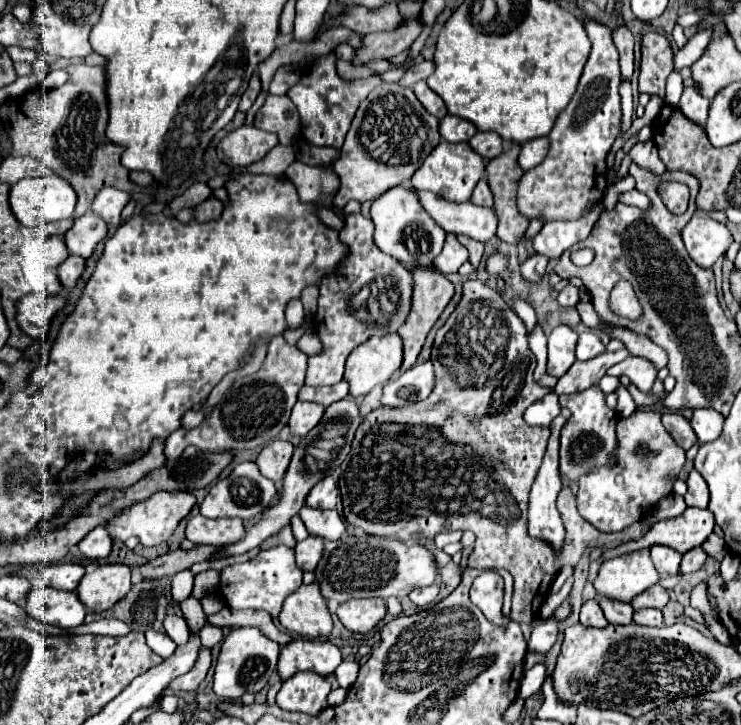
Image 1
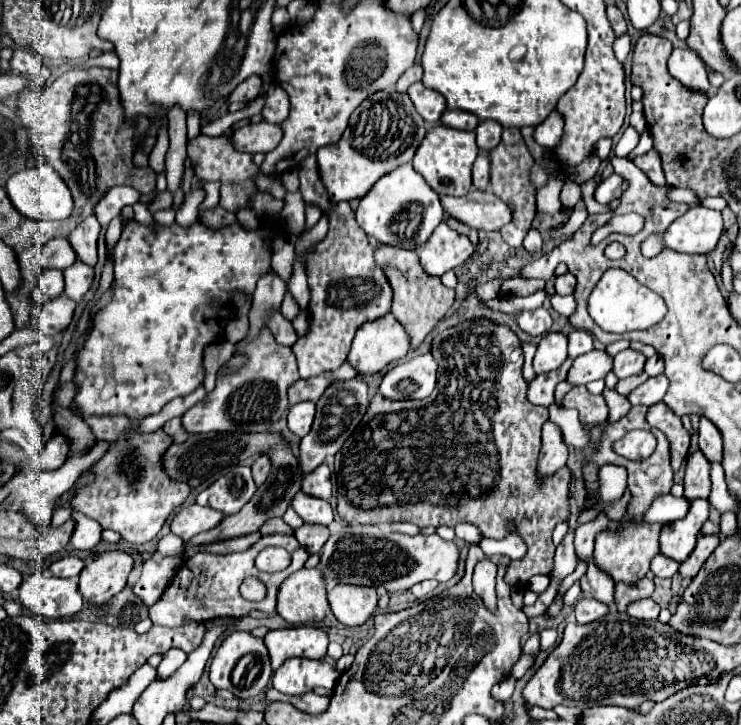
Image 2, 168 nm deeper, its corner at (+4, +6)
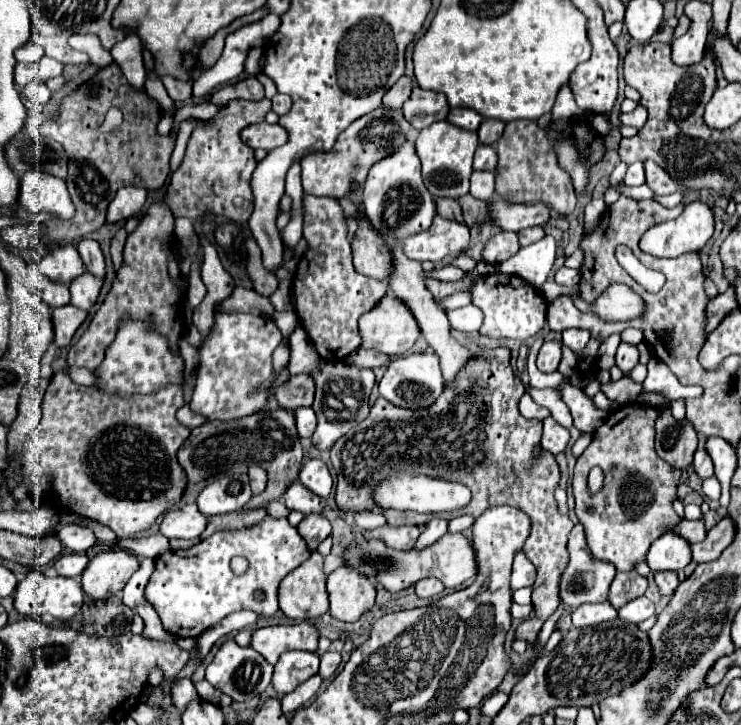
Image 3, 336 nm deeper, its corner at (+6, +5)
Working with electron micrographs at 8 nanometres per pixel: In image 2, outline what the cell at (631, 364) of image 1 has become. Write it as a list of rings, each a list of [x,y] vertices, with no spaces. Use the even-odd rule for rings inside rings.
[[[626,348],[614,356],[614,374],[618,378],[628,378],[634,374],[640,374],[644,368],[646,356],[642,352],[636,352],[632,348]]]

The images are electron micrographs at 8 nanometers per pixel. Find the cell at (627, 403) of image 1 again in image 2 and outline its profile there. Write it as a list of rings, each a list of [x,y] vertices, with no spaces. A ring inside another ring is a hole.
[[[664,374],[660,376],[654,376],[654,378],[648,378],[642,386],[638,386],[630,396],[630,404],[636,406],[636,404],[644,404],[644,406],[652,406],[656,402],[660,402],[664,398],[664,394],[668,392],[668,378]]]

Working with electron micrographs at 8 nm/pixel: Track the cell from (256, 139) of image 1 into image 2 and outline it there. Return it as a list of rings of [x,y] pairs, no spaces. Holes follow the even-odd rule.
[[[262,120],[260,124],[248,124],[238,128],[232,134],[232,144],[240,152],[270,152],[274,150],[282,140],[282,128],[278,124],[270,124]]]

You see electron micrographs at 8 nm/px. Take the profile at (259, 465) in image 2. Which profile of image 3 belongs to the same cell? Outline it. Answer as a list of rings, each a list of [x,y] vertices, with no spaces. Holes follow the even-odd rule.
[[[254,465],[254,467],[250,467],[248,475],[250,475],[252,493],[254,493],[254,495],[262,493],[262,491],[264,491],[264,487],[266,487],[266,471],[264,471],[260,465]]]

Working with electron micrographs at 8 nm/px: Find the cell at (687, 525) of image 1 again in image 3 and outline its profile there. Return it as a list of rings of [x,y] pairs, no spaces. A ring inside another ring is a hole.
[[[664,533],[662,537],[658,537],[646,557],[646,563],[652,571],[680,571],[690,561],[690,543],[676,533]]]

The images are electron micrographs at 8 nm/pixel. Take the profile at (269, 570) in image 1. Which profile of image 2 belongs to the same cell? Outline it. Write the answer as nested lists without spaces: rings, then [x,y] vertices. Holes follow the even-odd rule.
[[[270,534],[270,536],[262,536],[254,546],[250,546],[246,552],[240,554],[210,554],[210,552],[198,552],[192,558],[186,558],[182,562],[182,566],[176,570],[176,574],[172,576],[170,584],[166,586],[166,590],[162,592],[160,600],[150,608],[150,620],[158,626],[168,626],[168,628],[178,628],[184,626],[188,622],[210,622],[216,618],[244,618],[248,616],[252,610],[260,610],[264,614],[272,614],[276,610],[276,594],[280,584],[296,570],[300,570],[304,566],[304,562],[308,560],[308,550],[304,550],[304,546],[298,544],[298,540],[294,538],[294,534]],[[268,546],[280,546],[284,550],[290,552],[292,556],[292,564],[282,570],[282,572],[260,572],[254,566],[254,560],[258,556],[260,550],[268,548]],[[248,576],[256,576],[258,580],[264,582],[264,586],[268,588],[268,594],[262,602],[248,602],[240,596],[240,584],[244,582],[244,578]]]

